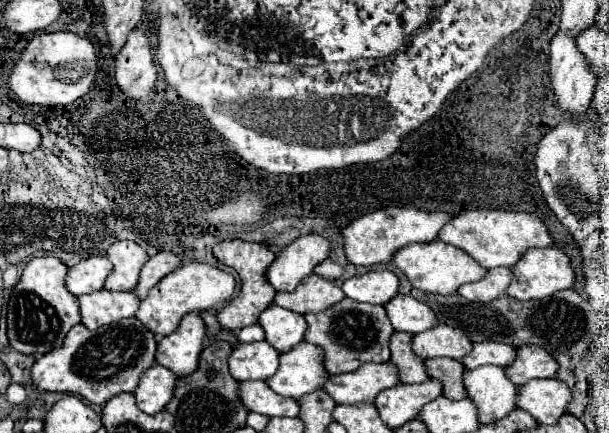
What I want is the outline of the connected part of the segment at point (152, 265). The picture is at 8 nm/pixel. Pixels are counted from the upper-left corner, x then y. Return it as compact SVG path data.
M160 251L158 255L150 257L142 271L140 271L140 277L138 277L138 285L134 289L134 293L138 295L138 299L144 299L148 295L148 291L164 277L168 275L170 271L174 271L176 267L180 265L180 257L174 255L174 253L168 253L168 251Z

